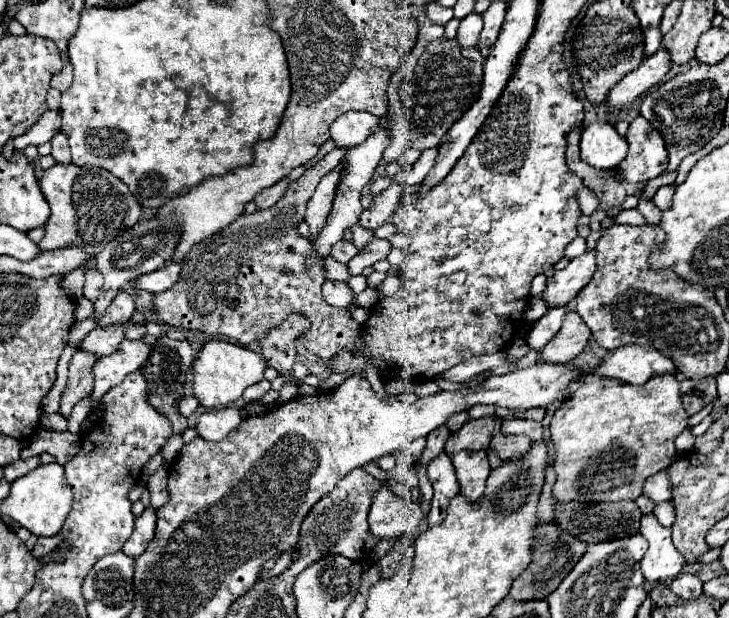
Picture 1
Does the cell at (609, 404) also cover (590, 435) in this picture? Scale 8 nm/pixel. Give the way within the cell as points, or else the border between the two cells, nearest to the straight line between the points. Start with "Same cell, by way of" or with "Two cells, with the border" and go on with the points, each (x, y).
Same cell, by way of (598, 420)

